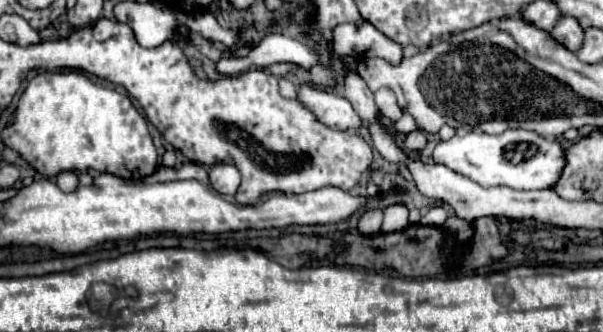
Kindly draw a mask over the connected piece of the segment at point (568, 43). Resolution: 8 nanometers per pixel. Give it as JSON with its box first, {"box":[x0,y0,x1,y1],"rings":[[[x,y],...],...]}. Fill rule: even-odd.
{"box":[551,17,583,53],"rings":[[[563,17],[561,23],[557,23],[557,27],[551,31],[551,35],[573,53],[577,53],[583,45],[583,27],[575,17]]]}

